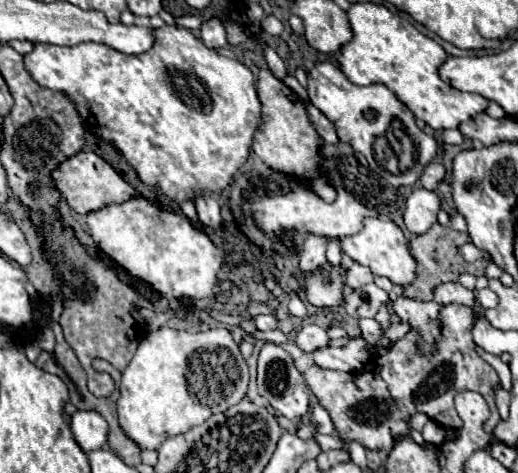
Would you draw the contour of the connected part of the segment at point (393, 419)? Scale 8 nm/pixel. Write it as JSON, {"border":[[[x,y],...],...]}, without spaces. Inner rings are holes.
{"border":[[[449,304],[441,308],[439,320],[443,320],[443,336],[439,336],[439,344],[435,344],[435,352],[431,352],[431,356],[419,356],[419,332],[409,330],[383,354],[375,354],[359,374],[321,370],[319,366],[311,366],[303,372],[303,378],[307,380],[313,396],[323,408],[327,408],[339,438],[345,442],[355,440],[375,452],[389,452],[399,436],[409,434],[411,416],[417,412],[427,414],[443,428],[459,430],[463,420],[453,406],[453,398],[459,390],[475,390],[487,400],[491,416],[483,428],[493,432],[501,420],[493,396],[499,378],[497,372],[473,350],[475,344],[471,330],[475,314],[469,306]]]}

